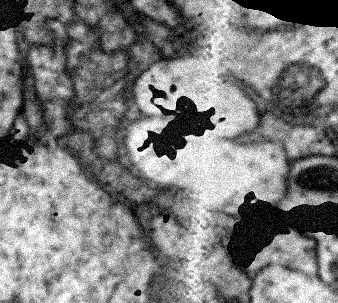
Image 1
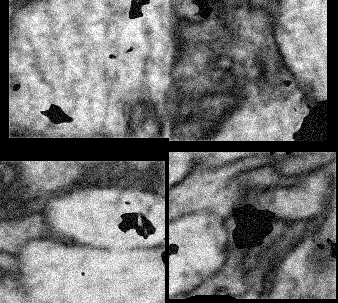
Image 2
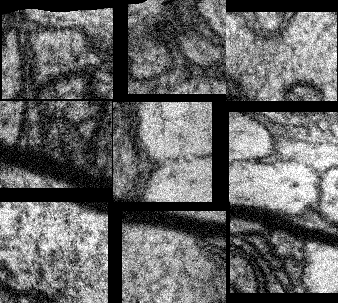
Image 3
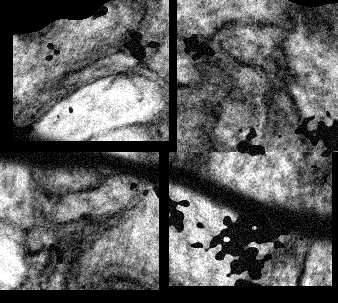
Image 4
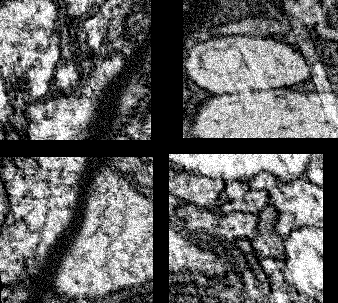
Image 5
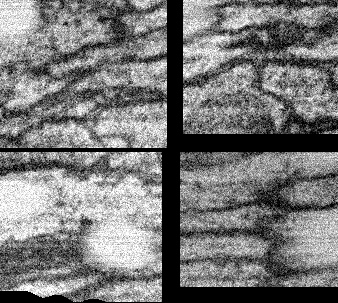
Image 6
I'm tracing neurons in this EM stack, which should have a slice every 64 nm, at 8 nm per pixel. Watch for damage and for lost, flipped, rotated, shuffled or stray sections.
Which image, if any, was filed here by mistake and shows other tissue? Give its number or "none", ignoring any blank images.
6

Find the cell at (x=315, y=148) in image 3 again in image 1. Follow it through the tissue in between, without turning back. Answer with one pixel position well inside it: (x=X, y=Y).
(x=299, y=141)

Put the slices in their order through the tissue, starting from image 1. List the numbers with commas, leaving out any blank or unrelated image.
1, 2, 3, 4, 5

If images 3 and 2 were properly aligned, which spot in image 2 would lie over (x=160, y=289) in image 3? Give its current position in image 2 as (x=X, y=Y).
(x=42, y=82)

